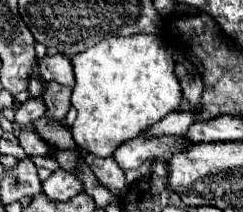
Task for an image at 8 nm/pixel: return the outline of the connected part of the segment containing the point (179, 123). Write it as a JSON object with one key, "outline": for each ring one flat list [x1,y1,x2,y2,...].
{"outline":[[173,112,167,114,167,118,161,118,159,122,151,124,145,134,151,134,151,138,159,138,163,134,185,134,187,128,195,122,195,118,191,118,191,114,183,114,183,112]]}

